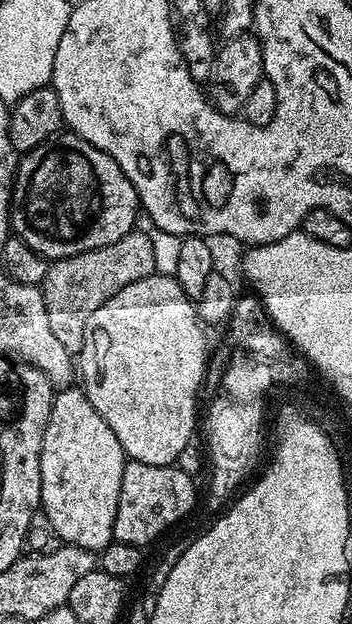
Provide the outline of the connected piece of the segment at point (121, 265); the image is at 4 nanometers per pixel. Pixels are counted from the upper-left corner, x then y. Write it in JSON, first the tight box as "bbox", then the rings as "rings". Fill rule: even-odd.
{"bbox":[40,231,155,355],"rings":[[[137,231],[124,235],[124,239],[116,239],[116,243],[108,243],[108,247],[96,247],[75,257],[49,262],[40,288],[44,295],[44,307],[48,307],[48,324],[56,339],[60,339],[71,355],[81,354],[88,319],[92,319],[92,315],[100,311],[100,307],[104,307],[116,291],[124,291],[128,283],[151,277],[155,267],[152,243],[148,235]]]}

